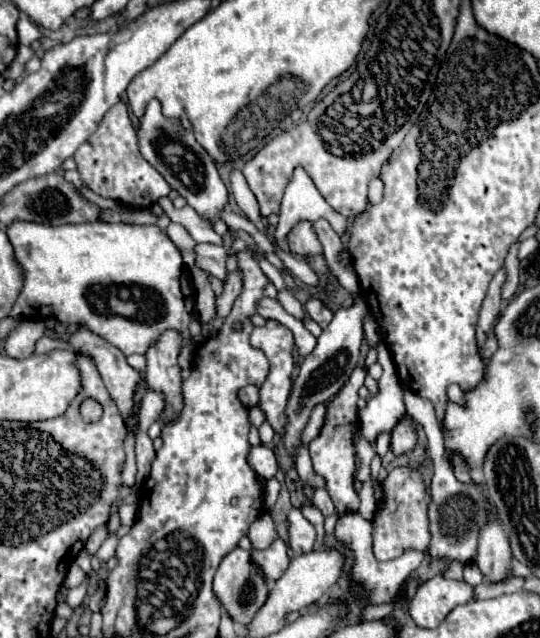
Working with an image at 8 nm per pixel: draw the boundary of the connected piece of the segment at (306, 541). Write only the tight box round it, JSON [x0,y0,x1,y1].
[287,508,315,555]

